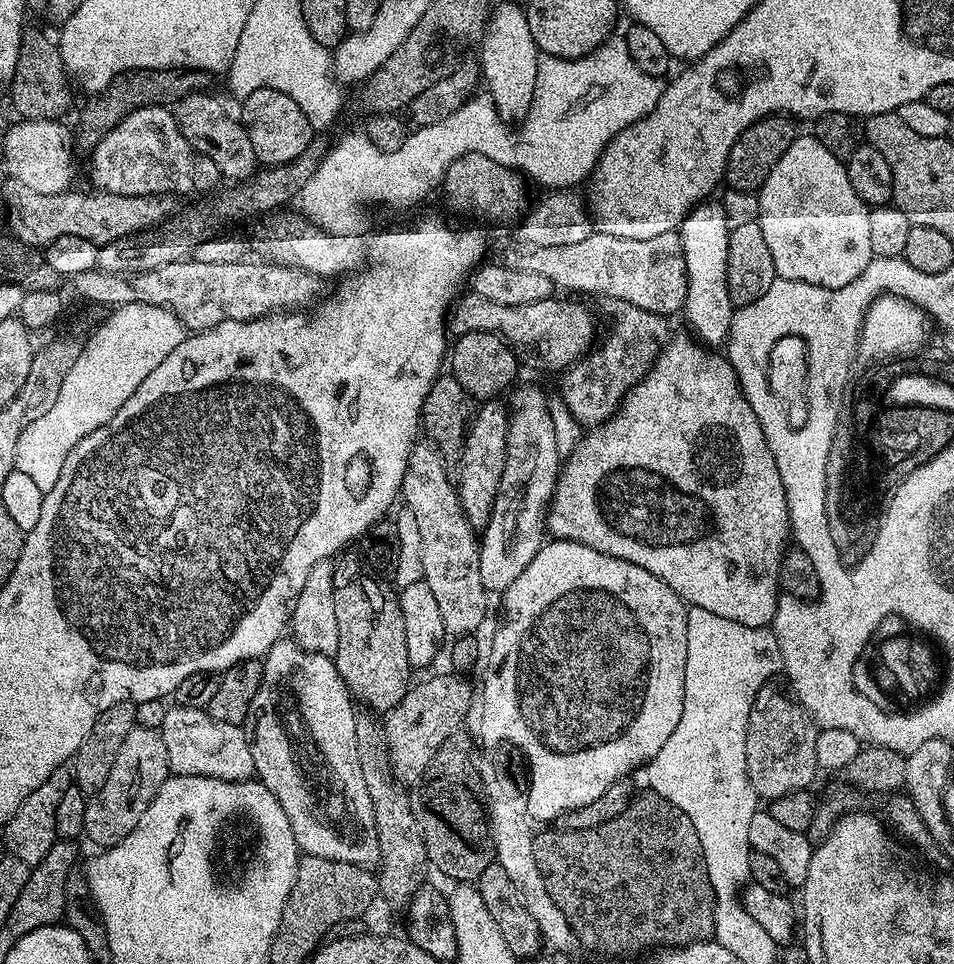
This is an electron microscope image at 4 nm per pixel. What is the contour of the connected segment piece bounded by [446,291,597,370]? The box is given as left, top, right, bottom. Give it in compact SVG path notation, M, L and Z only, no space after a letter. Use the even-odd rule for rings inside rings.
M469 291L453 303L446 327L453 337L475 332L493 332L495 336L501 336L513 352L533 352L546 367L563 370L572 367L592 351L597 339L596 324L592 321L591 310L586 305L579 304L576 301L579 299L556 299L530 302L526 306L498 306L498 302L490 302Z

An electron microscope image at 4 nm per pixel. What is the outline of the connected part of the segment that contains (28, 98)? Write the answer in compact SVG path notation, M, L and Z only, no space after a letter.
M27 31L19 50L18 65L8 81L10 100L18 116L26 120L63 119L72 104L72 94L66 90L66 78L68 71L62 62L59 45L40 32Z

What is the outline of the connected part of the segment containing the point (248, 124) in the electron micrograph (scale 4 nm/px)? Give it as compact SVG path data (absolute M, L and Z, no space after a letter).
M255 90L242 100L238 119L243 124L246 134L250 134L250 146L254 146L254 154L260 162L287 162L298 158L308 147L314 143L314 129L298 110L298 102L279 90Z

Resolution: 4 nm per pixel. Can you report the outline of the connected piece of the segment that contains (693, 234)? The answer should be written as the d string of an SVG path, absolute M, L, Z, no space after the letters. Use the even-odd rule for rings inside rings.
M712 203L697 204L678 229L686 262L686 302L682 316L688 319L692 327L691 335L705 346L723 345L727 341L734 311L726 278L730 223L723 206Z

